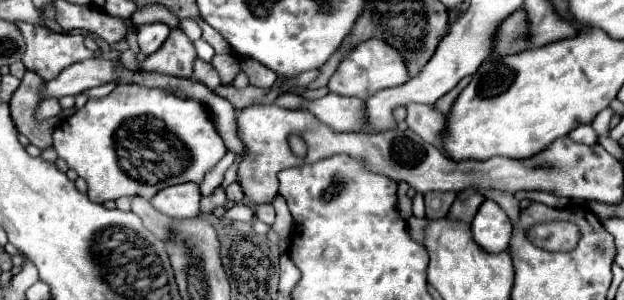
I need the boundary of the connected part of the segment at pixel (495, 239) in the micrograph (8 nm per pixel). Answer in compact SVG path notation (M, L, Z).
M484 200L472 220L472 234L484 250L502 252L510 244L512 224L497 202Z

